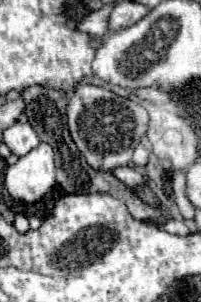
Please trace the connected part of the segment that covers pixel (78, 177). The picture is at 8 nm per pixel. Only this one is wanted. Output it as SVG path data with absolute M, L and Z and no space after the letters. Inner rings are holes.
M32 85L28 87L24 93L24 103L26 103L26 117L28 123L32 125L32 129L38 133L40 141L52 145L54 149L54 161L56 161L56 181L62 193L110 193L112 197L118 197L120 201L124 201L124 205L128 207L130 215L134 219L158 219L158 221L166 221L170 215L164 209L156 209L150 207L146 203L142 203L122 181L118 181L112 173L100 173L94 171L86 159L78 153L78 147L74 145L70 133L68 133L68 123L66 123L66 93L60 89L50 89L50 87L42 87L42 85Z

